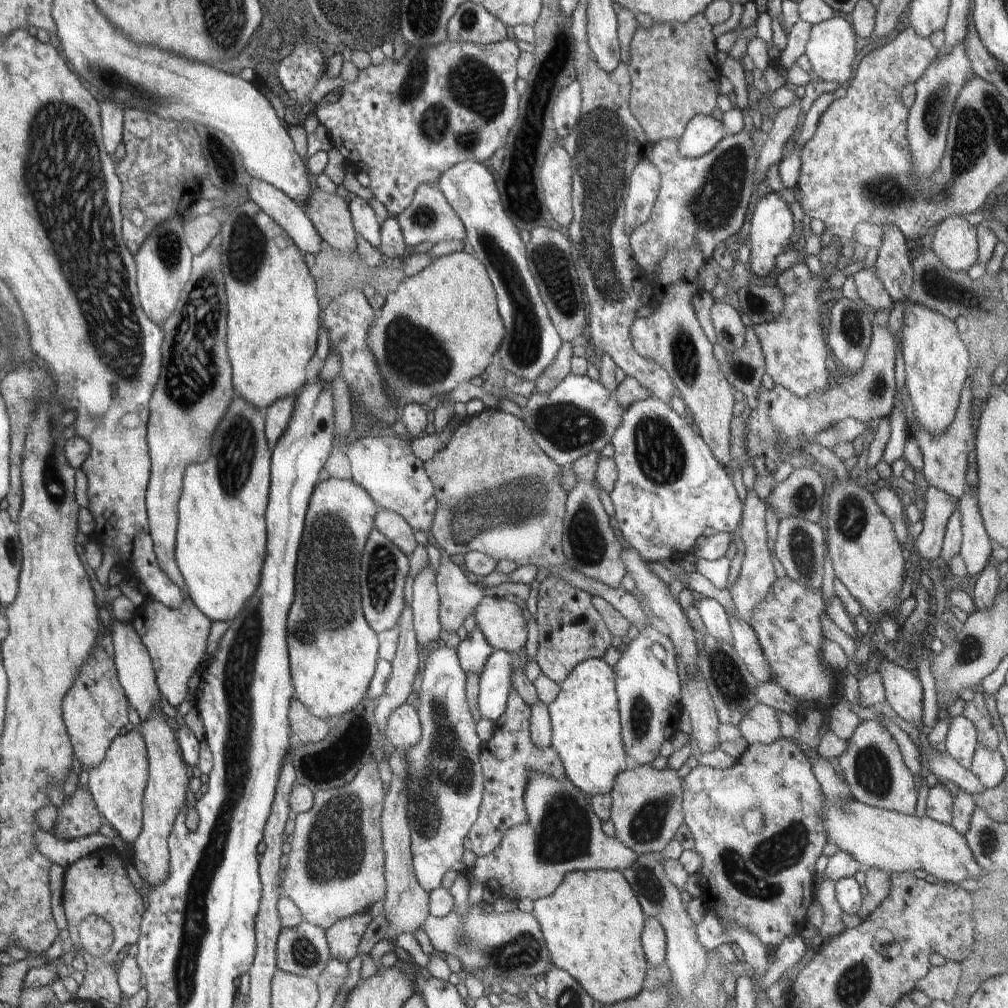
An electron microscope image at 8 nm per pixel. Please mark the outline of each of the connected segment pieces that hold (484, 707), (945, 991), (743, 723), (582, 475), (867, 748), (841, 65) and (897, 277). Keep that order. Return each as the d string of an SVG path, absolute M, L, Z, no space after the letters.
M498 651L488 658L479 675L477 712L480 719L494 723L507 708L514 668L508 652Z
M950 962L941 970L930 970L925 978L918 980L916 987L932 1000L938 999L951 1004L956 997L962 972L960 963Z
M759 702L741 718L737 727L749 745L768 745L782 737L774 708Z
M598 453L586 454L586 457L581 457L570 465L571 470L575 473L577 484L567 494L565 503L563 534L561 535L561 548L565 562L562 567L567 567L588 579L600 582L610 589L618 589L621 588L626 572L619 558L620 542L609 526L610 518L606 515L597 492L600 486L595 482L595 471L599 458Z
M866 719L849 740L848 749L838 757L838 766L844 774L844 781L852 797L876 809L891 810L900 815L914 815L918 794L916 784L887 729L876 720Z
M832 18L831 20L812 26L811 36L805 47L805 54L810 59L813 71L820 81L832 82L832 84L845 84L854 76L854 58L856 58L857 36L852 26L844 18Z
M887 223L880 226L883 226L883 240L880 249L878 249L878 260L874 264L874 272L894 303L906 302L913 284L913 267L908 259L907 239L894 224Z

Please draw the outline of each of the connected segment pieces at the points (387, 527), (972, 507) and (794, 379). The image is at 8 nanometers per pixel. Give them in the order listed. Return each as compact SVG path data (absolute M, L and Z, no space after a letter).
M377 506L374 518L374 527L386 536L394 545L397 545L409 558L418 545L413 529L404 521L402 516L389 509Z
M967 488L959 499L957 510L963 535L959 556L964 560L967 575L978 575L991 560L993 543L986 533L979 512L976 489Z
M834 239L828 247L822 247L820 250L820 263L822 264L822 273L814 276L808 269L807 264L802 260L800 262L790 266L788 270L784 270L782 274L776 274L776 287L780 290L783 297L783 310L782 313L773 321L761 323L760 325L754 325L753 330L756 332L758 339L760 340L761 350L765 359L765 373L772 378L775 385L781 385L788 391L791 391L795 396L799 398L806 397L808 394L815 391L828 391L829 377L831 374L826 368L826 358L828 358L828 352L826 352L824 343L823 332L823 317L827 312L825 304L820 304L819 294L823 283L828 286L828 280L832 279L834 273L838 270L837 264L839 255L843 243L838 239Z

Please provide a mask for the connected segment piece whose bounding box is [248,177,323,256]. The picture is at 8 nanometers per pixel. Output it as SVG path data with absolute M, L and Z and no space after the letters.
M254 179L248 186L248 196L267 216L270 216L294 242L302 254L318 255L321 237L308 219L304 208L294 203L284 192L262 179Z

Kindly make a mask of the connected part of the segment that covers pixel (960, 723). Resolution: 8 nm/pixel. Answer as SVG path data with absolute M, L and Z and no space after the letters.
M954 717L947 732L944 746L951 758L969 770L972 767L974 754L979 748L974 724L965 717Z

